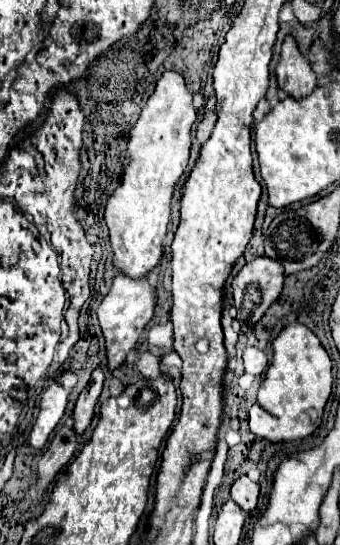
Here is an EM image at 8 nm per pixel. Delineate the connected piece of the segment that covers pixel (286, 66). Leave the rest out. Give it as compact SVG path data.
M287 36L283 42L275 76L279 88L293 98L303 98L317 88L317 74L311 70L311 64L305 60L305 56L301 56L291 36Z

